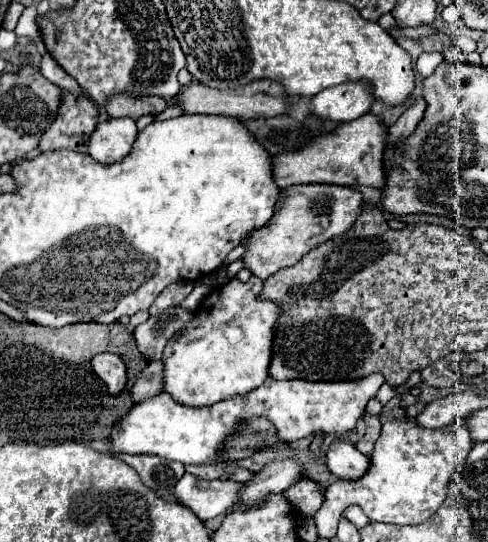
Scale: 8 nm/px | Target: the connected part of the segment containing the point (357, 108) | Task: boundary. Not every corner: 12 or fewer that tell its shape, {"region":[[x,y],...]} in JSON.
{"region":[[368,80],[344,82],[312,98],[312,114],[350,122],[370,112]]}

